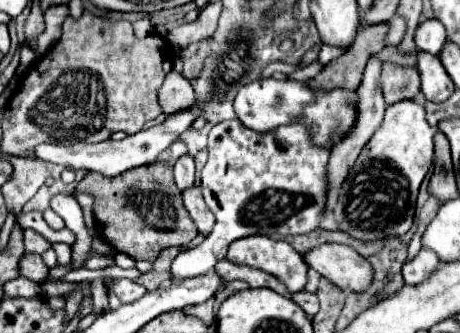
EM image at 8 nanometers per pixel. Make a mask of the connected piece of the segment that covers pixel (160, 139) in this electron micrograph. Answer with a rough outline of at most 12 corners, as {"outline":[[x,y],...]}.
{"outline":[[199,111],[97,145],[35,147],[35,157],[107,177],[149,165]]}

